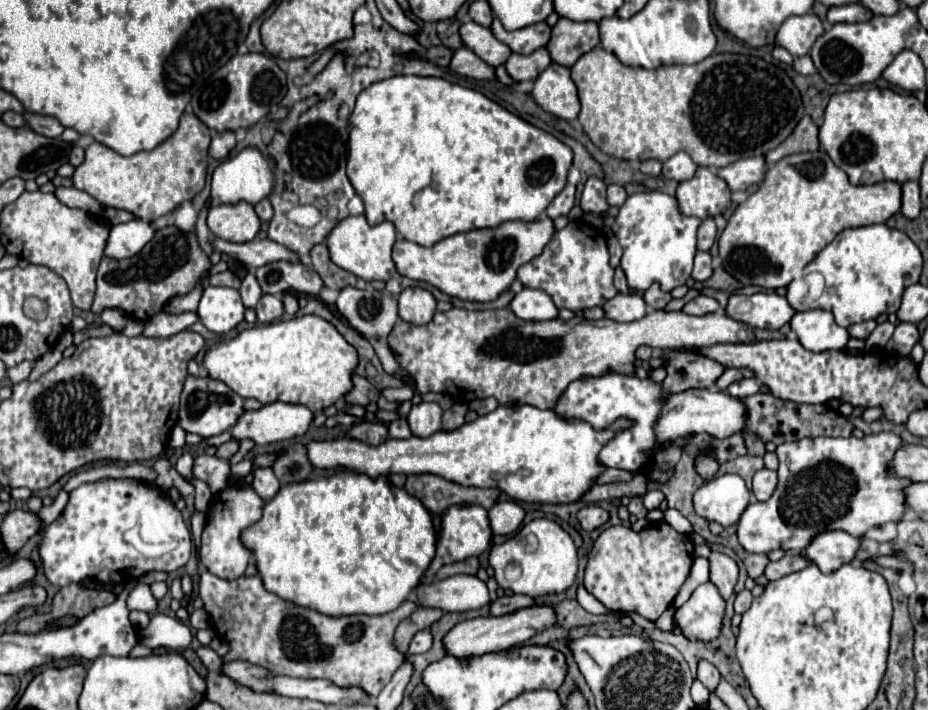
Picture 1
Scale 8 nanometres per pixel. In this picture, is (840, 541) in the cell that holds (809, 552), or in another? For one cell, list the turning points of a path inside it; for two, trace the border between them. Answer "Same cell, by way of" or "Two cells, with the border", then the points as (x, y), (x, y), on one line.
Same cell, by way of (825, 543)

